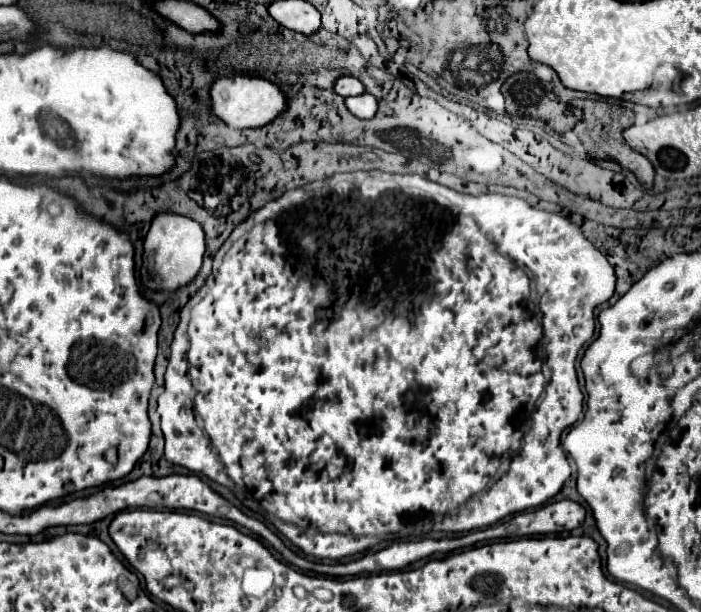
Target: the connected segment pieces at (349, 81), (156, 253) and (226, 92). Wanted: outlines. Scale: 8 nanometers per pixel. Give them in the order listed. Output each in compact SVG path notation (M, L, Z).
M342 75L342 77L338 77L336 83L334 83L334 91L336 91L338 95L342 95L342 97L350 97L350 95L360 95L360 93L364 93L364 85L362 85L358 79L350 77L350 75Z
M162 213L154 217L152 227L144 239L144 257L140 269L140 281L144 287L154 287L156 291L178 291L178 287L186 287L198 277L202 267L202 259L206 253L206 235L190 217Z
M236 75L236 77L220 77L212 89L212 109L214 113L232 127L262 127L266 123L270 123L272 119L276 119L284 109L286 109L286 99L282 95L282 91L266 81L266 79L256 79L256 77L244 77L244 75Z

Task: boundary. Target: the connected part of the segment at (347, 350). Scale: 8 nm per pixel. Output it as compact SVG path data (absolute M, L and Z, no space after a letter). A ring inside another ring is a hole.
M360 171L340 173L324 181L314 181L310 185L318 187L300 187L294 191L286 191L282 199L274 199L272 203L254 211L248 221L237 225L214 255L213 271L205 285L182 309L179 325L174 331L174 341L170 345L170 363L164 375L164 393L158 397L158 413L162 417L162 431L166 439L166 459L174 465L182 465L194 473L206 475L220 485L226 485L248 509L259 514L264 521L268 515L268 521L280 534L296 547L300 547L306 555L318 559L350 557L370 547L374 535L396 535L410 525L414 525L414 535L422 535L428 529L470 531L490 527L512 513L538 507L552 499L570 477L570 465L560 447L560 435L566 427L578 421L582 411L582 395L576 379L574 361L578 349L594 335L594 309L614 295L616 275L610 263L582 235L582 229L578 225L556 213L530 207L526 201L516 197L472 197L460 193L460 205L464 207L464 211L460 213L460 209L446 209L444 201L432 199L434 183L426 183L426 179L422 177L398 177L380 171ZM378 199L392 199L390 227L378 227ZM524 267L536 283L538 307L542 313L532 301L530 277L526 275ZM544 353L548 353L546 365L552 377L544 389L544 397L538 409L532 415L532 429L524 435L518 425L514 425L514 419L520 419L520 413L526 409L526 401L528 405L534 405L542 393L544 377L540 369ZM504 459L510 459L510 467L504 475L494 479Z

